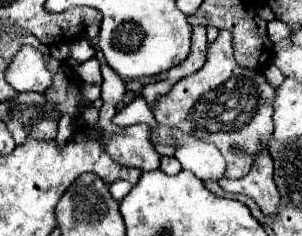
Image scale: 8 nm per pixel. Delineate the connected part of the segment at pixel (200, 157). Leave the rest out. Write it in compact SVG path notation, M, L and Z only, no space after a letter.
M172 129L174 157L180 161L182 169L192 171L200 181L220 181L226 171L226 159L220 149L198 137Z

